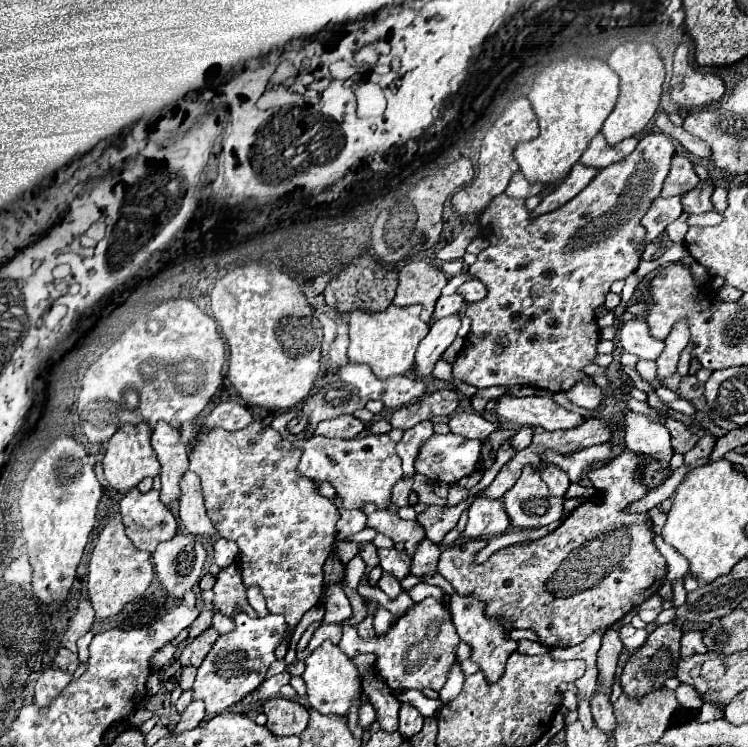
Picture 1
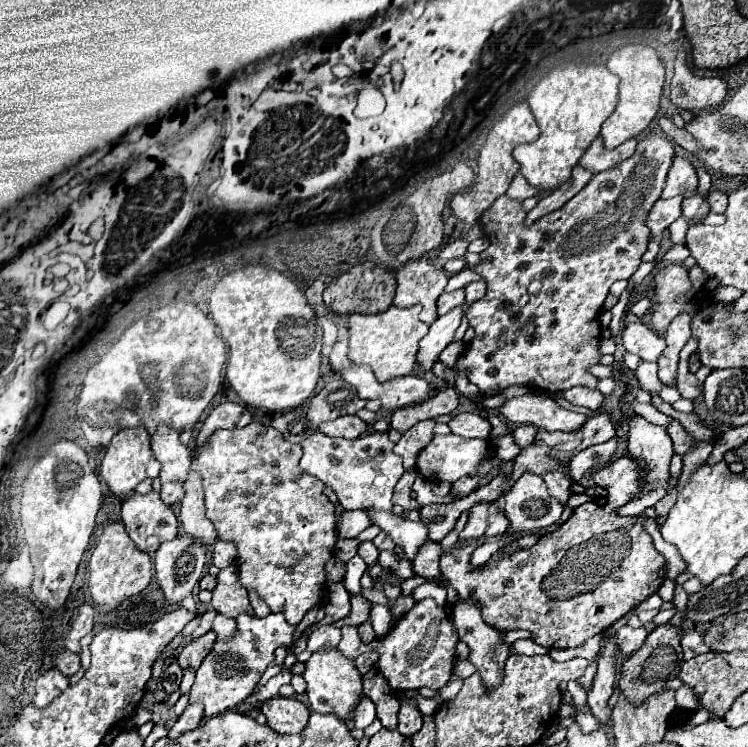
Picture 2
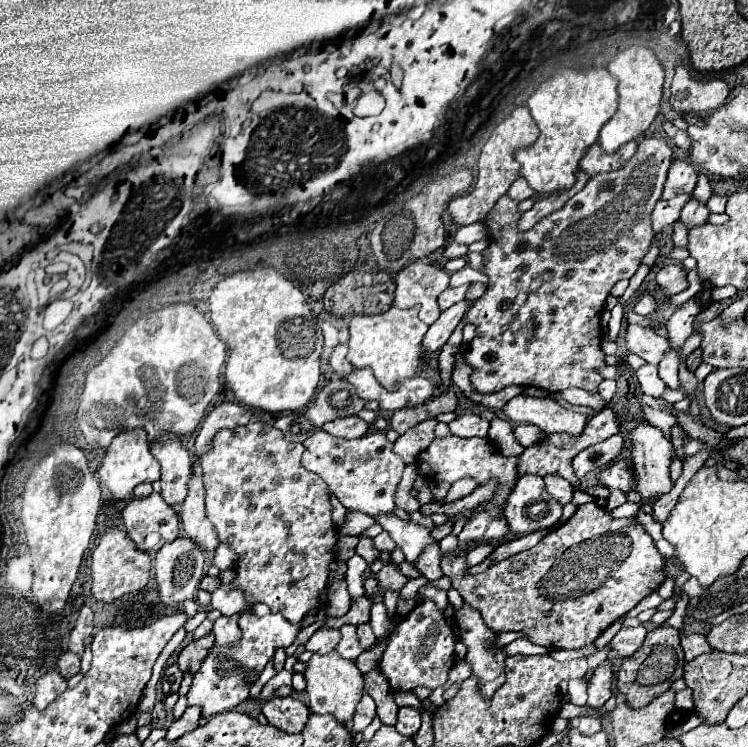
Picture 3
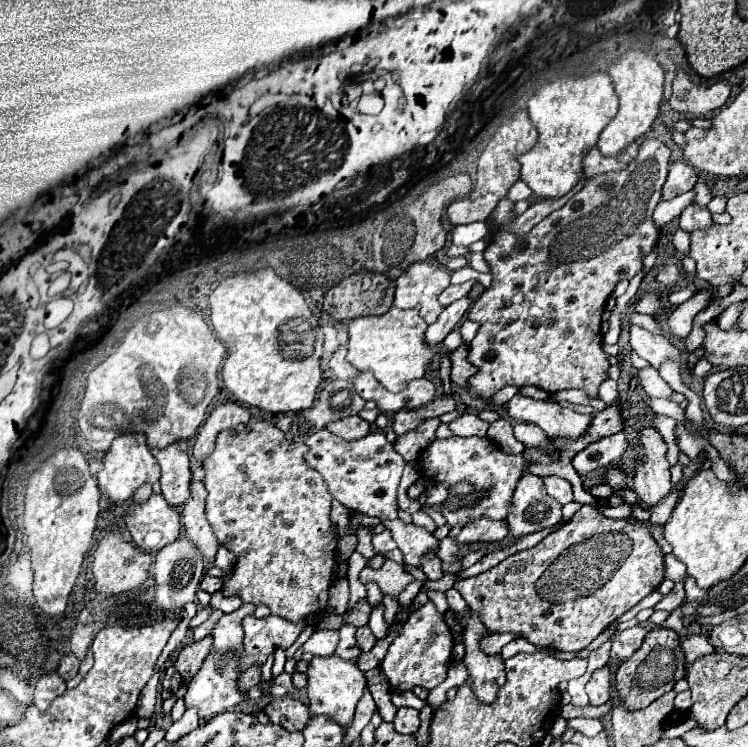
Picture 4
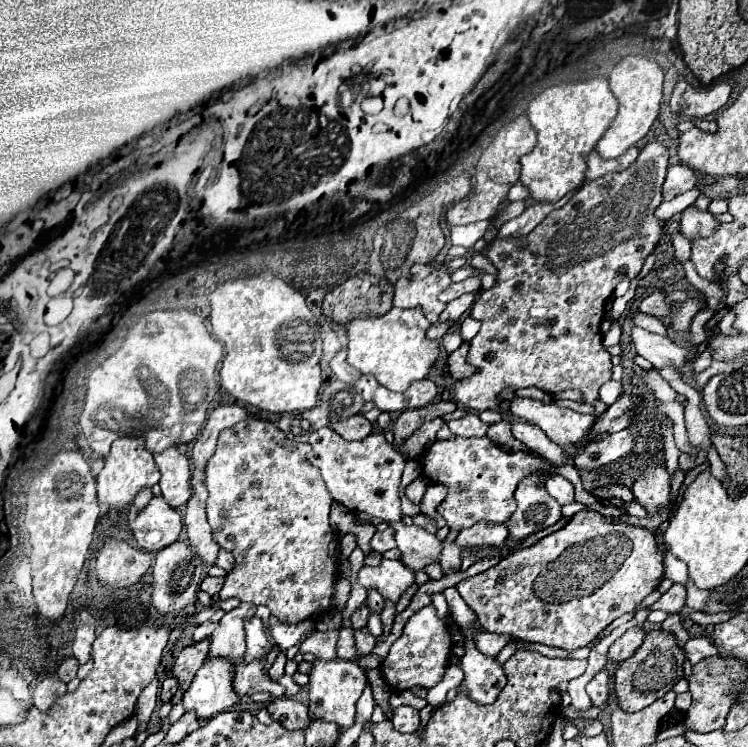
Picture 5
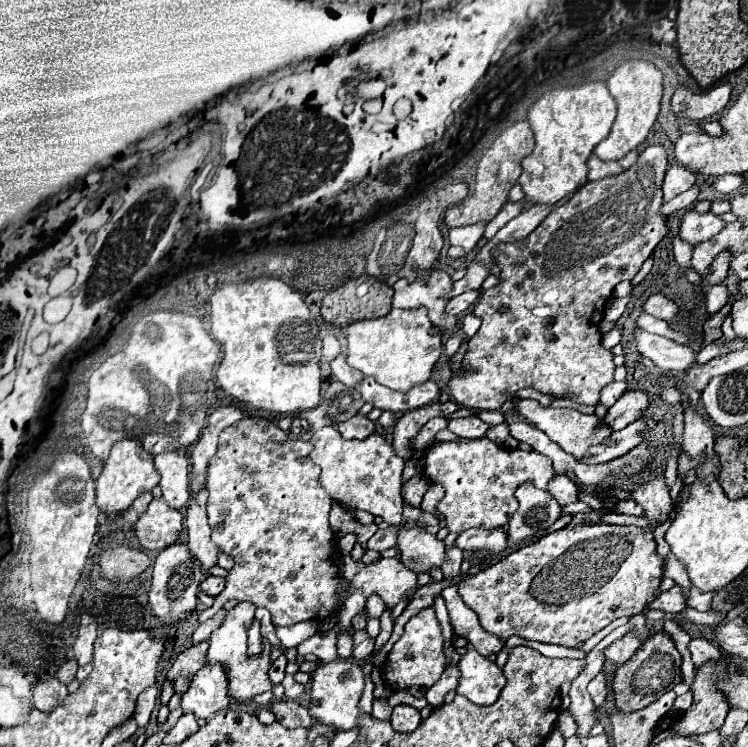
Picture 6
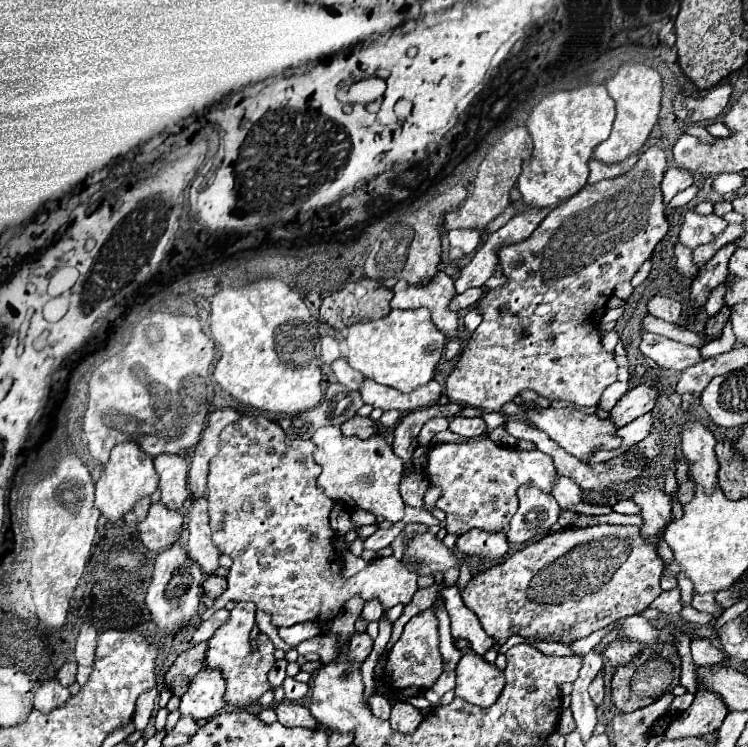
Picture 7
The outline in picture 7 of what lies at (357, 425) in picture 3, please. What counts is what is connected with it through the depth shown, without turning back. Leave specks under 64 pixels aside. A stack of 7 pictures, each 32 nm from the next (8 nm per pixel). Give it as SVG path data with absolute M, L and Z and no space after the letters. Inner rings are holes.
M354 416L354 418L350 418L348 422L344 422L344 424L340 426L340 430L342 430L346 436L356 434L358 438L370 438L370 436L378 434L378 426L376 426L376 422L372 422L370 418L362 418L362 416Z

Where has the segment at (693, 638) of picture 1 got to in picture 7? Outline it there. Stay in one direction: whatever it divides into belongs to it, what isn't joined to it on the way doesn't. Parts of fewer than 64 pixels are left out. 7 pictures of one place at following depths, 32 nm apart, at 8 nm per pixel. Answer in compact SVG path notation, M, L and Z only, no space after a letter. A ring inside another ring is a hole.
M702 638L702 640L694 640L690 644L692 648L692 660L696 666L700 664L720 664L724 660L724 654L720 648L716 648L710 640Z

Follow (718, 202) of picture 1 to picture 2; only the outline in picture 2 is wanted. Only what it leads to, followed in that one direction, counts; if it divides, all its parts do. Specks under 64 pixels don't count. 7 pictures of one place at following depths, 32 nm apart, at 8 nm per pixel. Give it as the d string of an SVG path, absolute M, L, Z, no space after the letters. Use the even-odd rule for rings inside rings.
M712 190L712 192L710 192L710 196L708 196L710 210L712 210L712 212L724 212L724 210L726 210L726 200L728 200L728 196L726 196L724 192Z

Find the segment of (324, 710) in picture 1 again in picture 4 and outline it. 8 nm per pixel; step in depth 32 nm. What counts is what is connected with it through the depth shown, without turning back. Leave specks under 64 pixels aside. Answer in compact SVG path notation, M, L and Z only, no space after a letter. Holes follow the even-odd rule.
M336 654L330 658L314 656L306 676L308 676L306 688L308 688L308 698L310 698L310 706L308 706L310 714L328 716L328 720L336 720L336 724L340 724L342 728L348 728L354 720L356 702L360 700L366 688L366 678L364 678L364 672L358 668L358 664L350 660L342 660Z

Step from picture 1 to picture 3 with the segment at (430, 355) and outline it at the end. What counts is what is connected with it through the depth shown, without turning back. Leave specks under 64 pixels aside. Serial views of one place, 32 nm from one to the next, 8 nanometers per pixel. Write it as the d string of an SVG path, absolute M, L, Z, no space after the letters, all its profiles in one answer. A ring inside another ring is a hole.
M460 300L454 306L450 306L448 310L444 310L440 314L440 318L428 328L426 336L424 336L424 348L430 354L436 354L448 340L448 336L454 332L454 328L458 326L458 322L464 318L468 310L468 300Z

